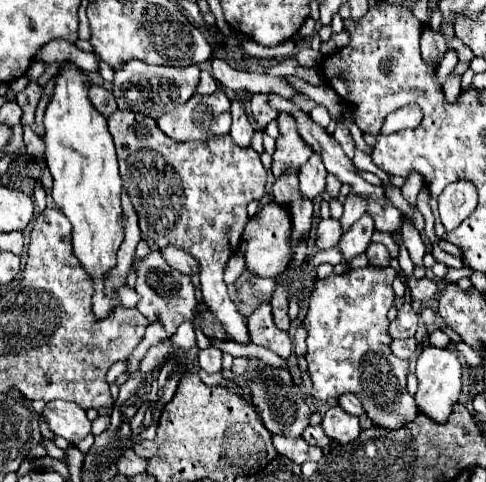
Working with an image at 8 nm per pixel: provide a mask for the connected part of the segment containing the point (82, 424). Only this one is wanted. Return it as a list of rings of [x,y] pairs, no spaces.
[[[66,400],[48,402],[42,412],[42,418],[56,436],[66,438],[70,444],[78,444],[80,440],[84,440],[92,428],[92,422],[86,418],[86,412]]]

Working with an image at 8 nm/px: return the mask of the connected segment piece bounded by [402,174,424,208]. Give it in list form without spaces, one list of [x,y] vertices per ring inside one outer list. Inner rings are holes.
[[[412,174],[412,178],[408,178],[406,184],[404,184],[404,188],[402,188],[402,196],[406,198],[406,202],[412,208],[416,208],[416,196],[422,190],[422,186],[424,186],[424,180],[418,174]]]

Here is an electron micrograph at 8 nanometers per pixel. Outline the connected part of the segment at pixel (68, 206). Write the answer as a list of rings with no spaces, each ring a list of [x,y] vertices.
[[[66,64],[64,72],[56,76],[54,96],[44,114],[44,158],[54,178],[52,200],[72,224],[72,252],[94,282],[92,312],[96,320],[104,320],[114,312],[116,306],[136,308],[140,296],[128,284],[116,288],[112,296],[104,294],[104,276],[108,276],[116,266],[116,252],[124,240],[120,206],[122,180],[106,118],[92,110],[92,102],[88,102],[86,92],[88,86],[90,82],[86,80],[86,74],[82,74],[74,64]]]

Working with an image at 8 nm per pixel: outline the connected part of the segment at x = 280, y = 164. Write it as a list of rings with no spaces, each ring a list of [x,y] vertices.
[[[280,114],[278,124],[280,124],[280,136],[276,140],[276,152],[272,156],[274,164],[271,167],[271,172],[276,178],[286,174],[288,170],[298,172],[302,164],[306,164],[306,160],[312,156],[308,146],[304,146],[304,140],[300,138],[300,134],[296,134],[296,126],[292,118],[288,118],[286,114]]]

